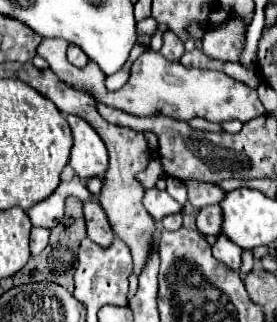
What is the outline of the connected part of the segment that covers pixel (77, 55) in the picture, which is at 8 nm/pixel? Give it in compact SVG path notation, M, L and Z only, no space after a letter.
M74 44L68 48L68 60L70 60L70 64L80 66L80 68L84 68L88 64L88 56L84 56L84 52L80 48L76 48Z

